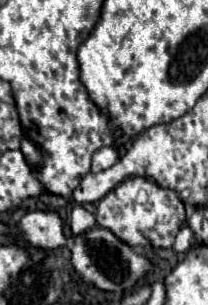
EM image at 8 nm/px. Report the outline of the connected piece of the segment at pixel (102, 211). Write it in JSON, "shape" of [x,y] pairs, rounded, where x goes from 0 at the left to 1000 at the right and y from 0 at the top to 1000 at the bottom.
{"shape":[[[630,577],[476,656],[457,715],[466,741],[534,754],[630,813],[688,813],[707,800],[736,813],[822,813],[889,728],[889,675],[841,623],[784,616],[678,577]]]}

